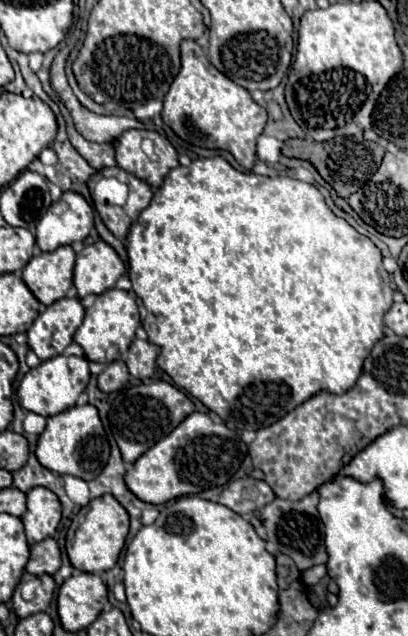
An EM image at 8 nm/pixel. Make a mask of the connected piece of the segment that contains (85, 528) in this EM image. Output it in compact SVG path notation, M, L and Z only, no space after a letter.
M113 496L93 498L89 502L85 520L79 524L79 528L75 532L75 540L73 540L71 548L67 550L71 566L81 572L91 572L91 574L111 570L119 558L121 548L125 546L127 532L129 532L129 516L123 510L123 506Z

